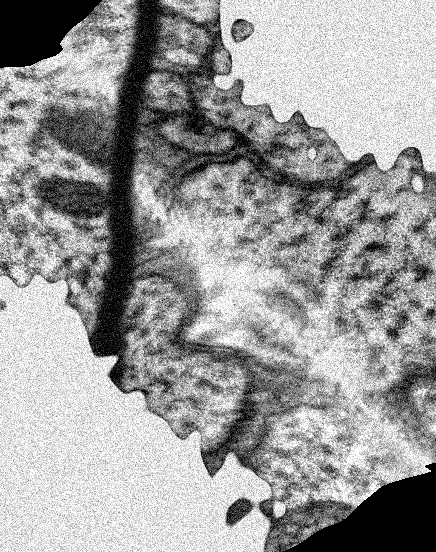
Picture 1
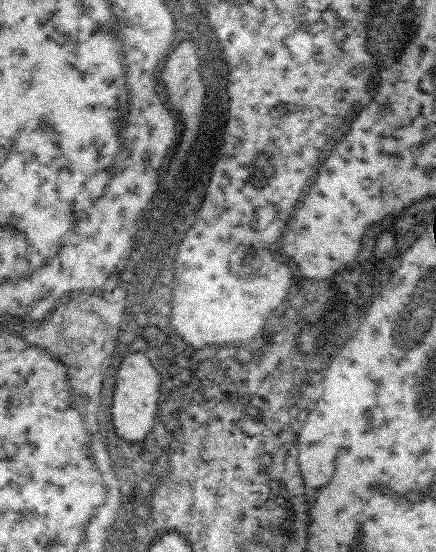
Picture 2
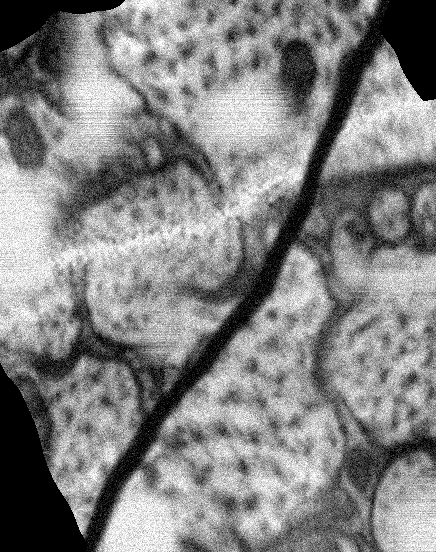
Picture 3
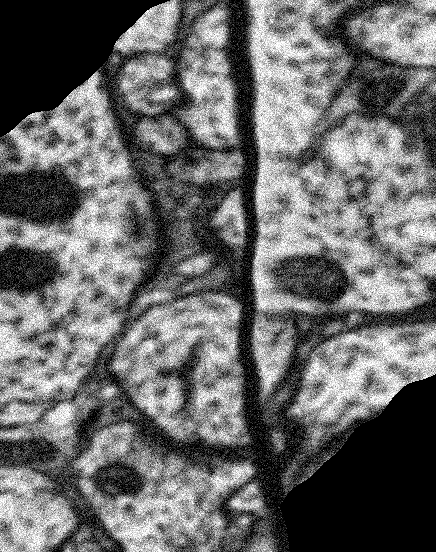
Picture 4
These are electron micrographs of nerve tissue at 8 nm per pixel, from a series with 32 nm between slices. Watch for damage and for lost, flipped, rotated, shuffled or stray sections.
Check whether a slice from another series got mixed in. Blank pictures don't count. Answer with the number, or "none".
2

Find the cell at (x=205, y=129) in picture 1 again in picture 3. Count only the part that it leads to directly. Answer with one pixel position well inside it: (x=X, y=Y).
(x=351, y=240)

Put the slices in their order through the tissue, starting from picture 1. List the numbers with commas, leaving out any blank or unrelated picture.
1, 4, 3

